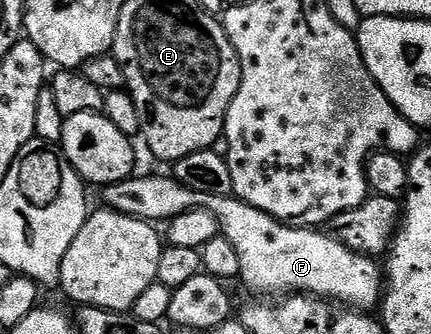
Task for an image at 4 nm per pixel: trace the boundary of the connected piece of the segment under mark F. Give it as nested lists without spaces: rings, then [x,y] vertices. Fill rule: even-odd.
[[[170,175],[139,176],[108,184],[102,189],[108,209],[148,222],[169,222],[174,216],[194,208],[209,210],[217,218],[221,235],[233,242],[241,270],[239,280],[259,298],[283,298],[288,294],[318,296],[338,302],[352,310],[375,310],[380,307],[385,272],[370,256],[349,250],[323,230],[290,228],[269,214],[230,196],[197,194],[181,186]]]

